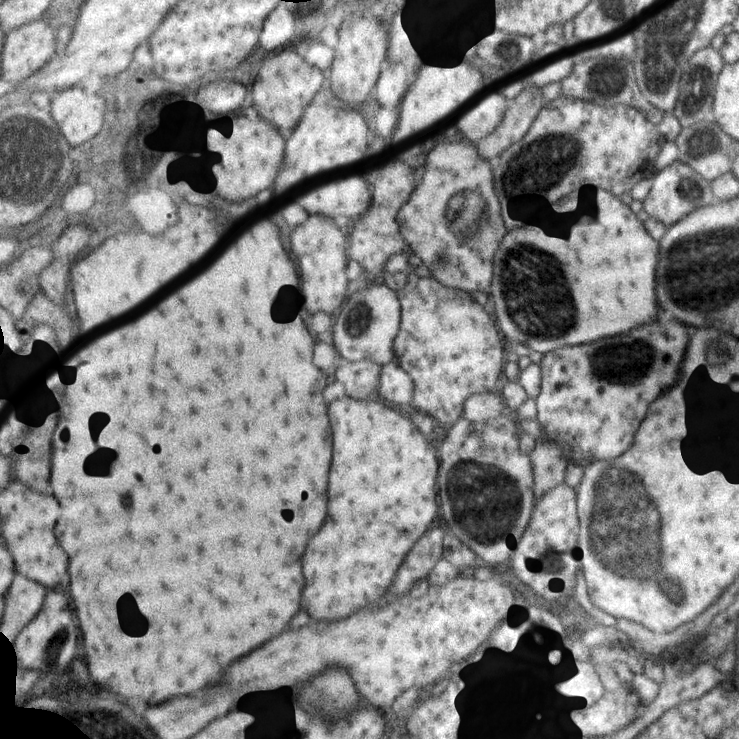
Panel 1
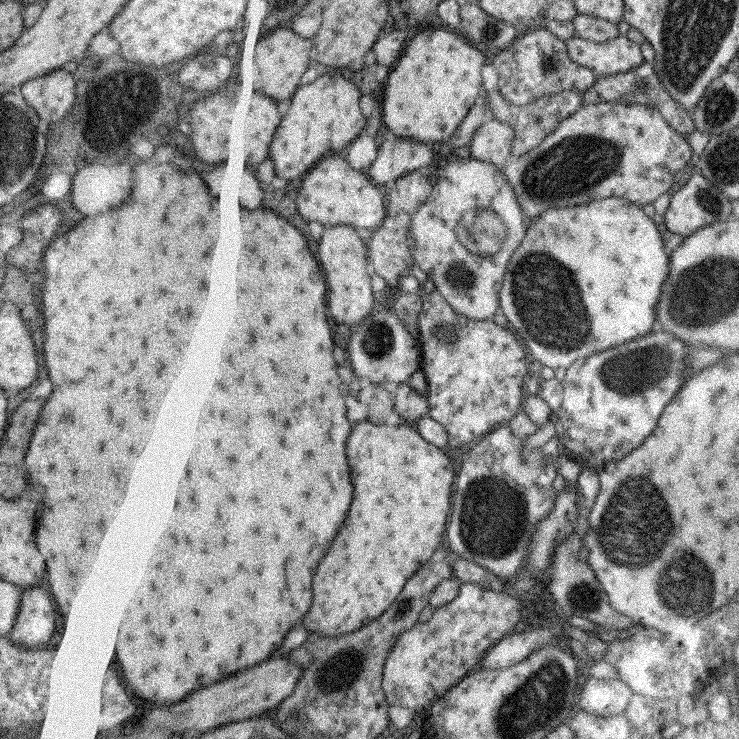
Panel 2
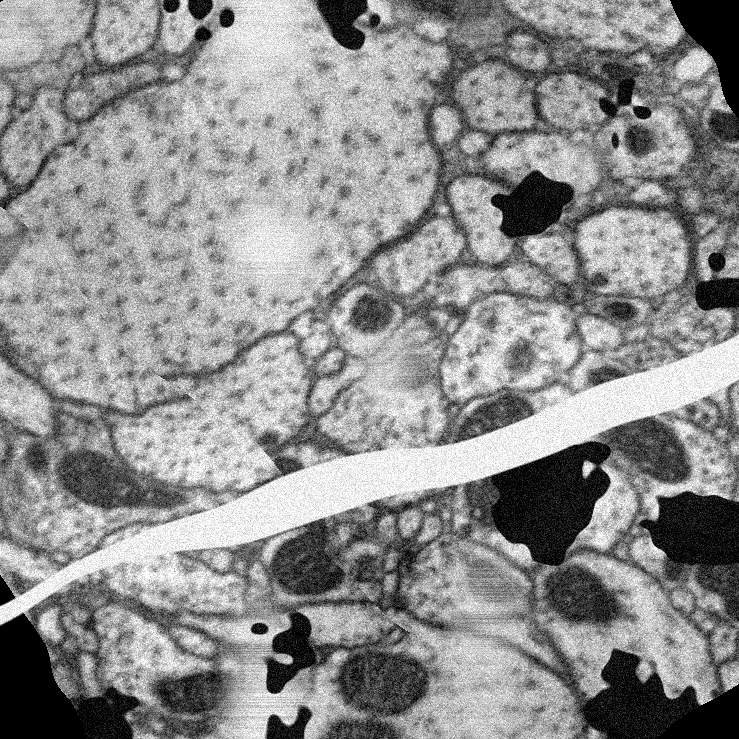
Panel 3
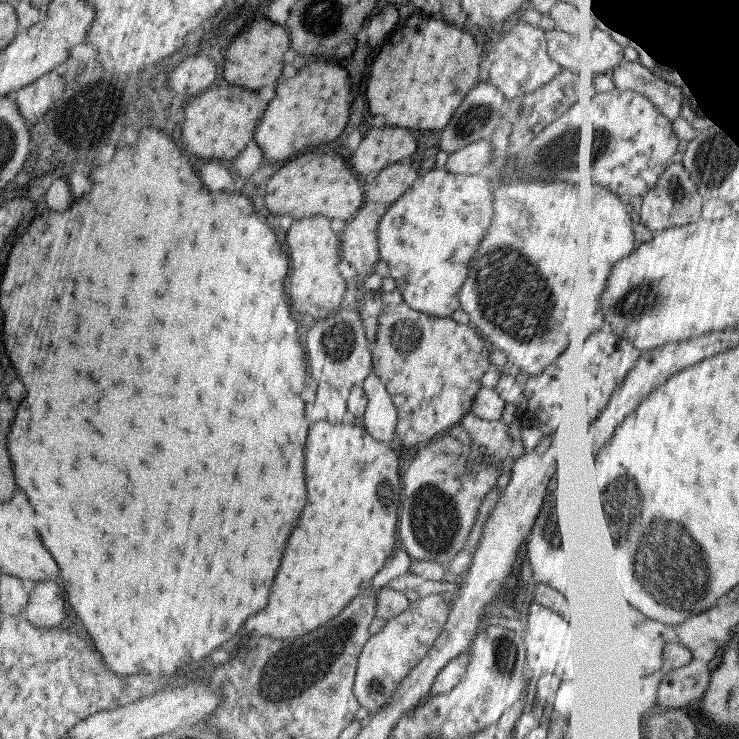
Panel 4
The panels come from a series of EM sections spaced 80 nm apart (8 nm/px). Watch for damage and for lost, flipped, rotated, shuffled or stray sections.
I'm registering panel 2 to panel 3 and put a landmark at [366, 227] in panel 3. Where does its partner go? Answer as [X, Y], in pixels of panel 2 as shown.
[300, 305]

